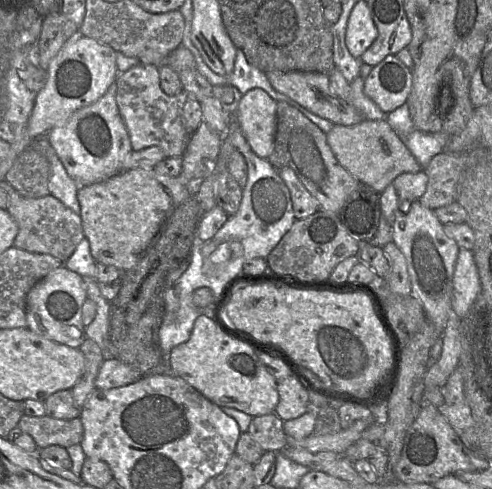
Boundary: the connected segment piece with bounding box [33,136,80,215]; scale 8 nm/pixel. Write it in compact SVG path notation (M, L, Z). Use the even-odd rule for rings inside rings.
M46 136L34 140L33 145L46 157L49 168L49 195L55 197L74 213L80 214L80 205L77 199L77 192L80 187L66 172L54 149Z

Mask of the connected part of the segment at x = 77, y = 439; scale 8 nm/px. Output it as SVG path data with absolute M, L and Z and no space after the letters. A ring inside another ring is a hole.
M24 414L17 428L29 434L39 449L52 445L64 448L80 445L84 432L80 417L61 420L46 415L32 417Z

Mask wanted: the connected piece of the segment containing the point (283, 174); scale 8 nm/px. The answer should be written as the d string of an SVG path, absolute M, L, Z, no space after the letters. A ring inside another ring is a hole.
M283 167L277 172L290 192L296 220L307 218L320 209L317 199L310 194L291 168Z

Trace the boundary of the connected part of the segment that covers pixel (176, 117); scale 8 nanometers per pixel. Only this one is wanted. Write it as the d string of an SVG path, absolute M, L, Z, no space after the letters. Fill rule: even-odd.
M140 63L119 73L115 82L116 103L134 151L160 147L166 158L182 157L187 144L203 122L200 102L188 92L168 96L160 86L158 67Z

